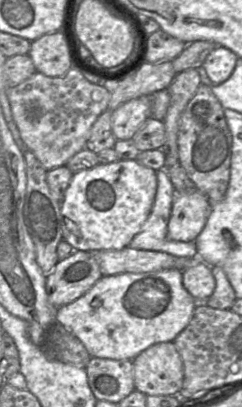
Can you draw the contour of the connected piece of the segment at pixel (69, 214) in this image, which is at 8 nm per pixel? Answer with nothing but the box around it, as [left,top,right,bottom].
[60,160,157,251]

